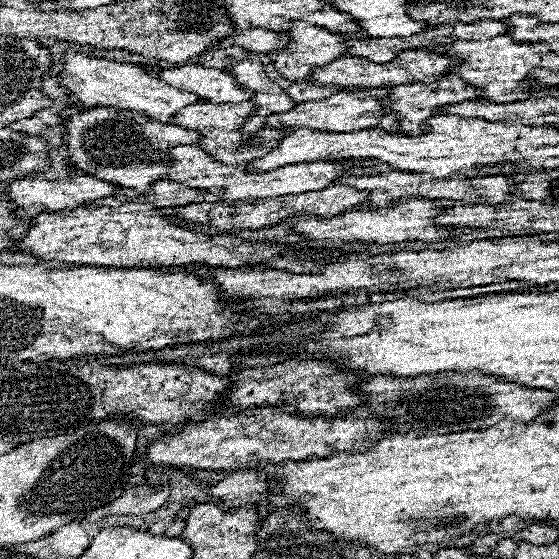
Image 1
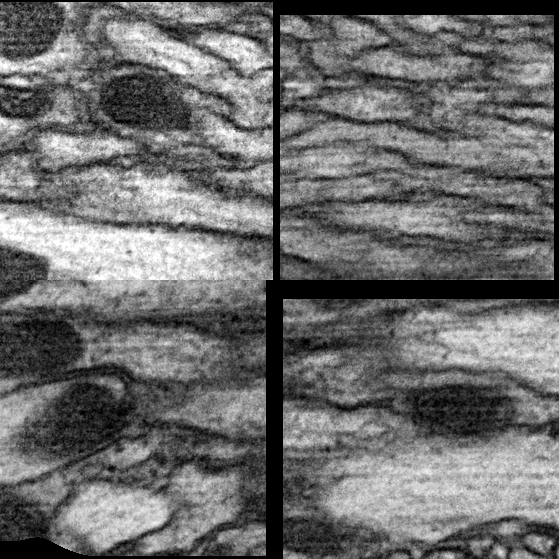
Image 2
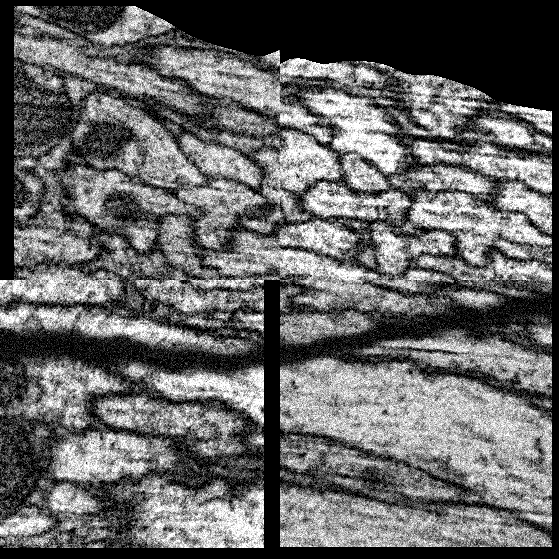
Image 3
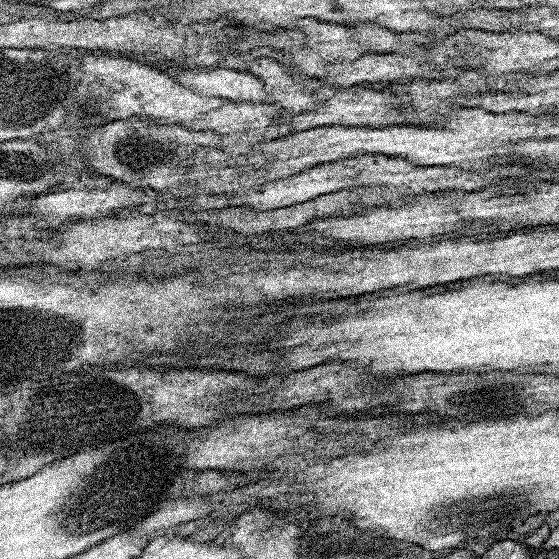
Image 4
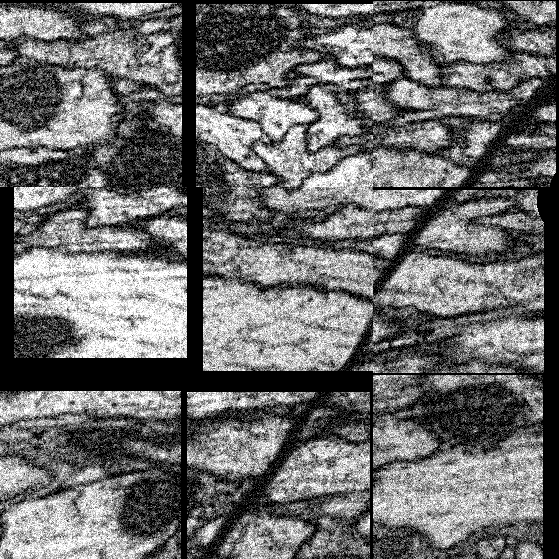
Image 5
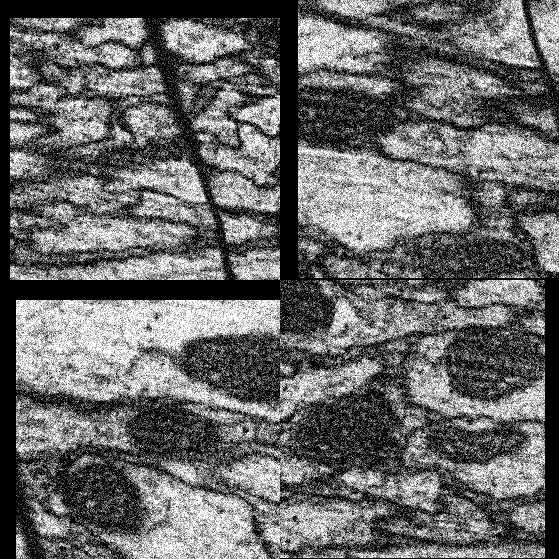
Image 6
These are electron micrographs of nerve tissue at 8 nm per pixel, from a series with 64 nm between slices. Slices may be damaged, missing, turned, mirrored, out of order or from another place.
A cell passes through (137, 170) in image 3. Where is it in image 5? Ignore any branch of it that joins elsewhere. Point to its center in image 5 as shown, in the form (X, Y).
(234, 137)

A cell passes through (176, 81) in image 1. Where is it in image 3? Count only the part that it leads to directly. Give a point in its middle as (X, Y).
(231, 165)

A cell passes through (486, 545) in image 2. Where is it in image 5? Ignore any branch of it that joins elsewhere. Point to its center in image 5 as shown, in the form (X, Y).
(489, 548)

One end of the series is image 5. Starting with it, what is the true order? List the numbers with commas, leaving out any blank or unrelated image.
5, 6, 2, 1, 4, 3

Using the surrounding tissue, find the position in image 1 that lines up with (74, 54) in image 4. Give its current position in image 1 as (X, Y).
(44, 43)

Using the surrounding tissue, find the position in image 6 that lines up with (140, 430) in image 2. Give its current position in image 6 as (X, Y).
(51, 505)

